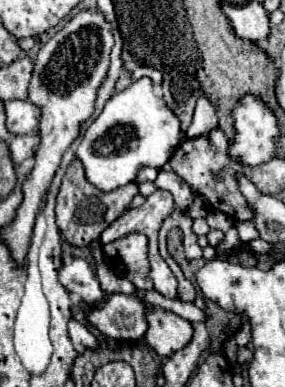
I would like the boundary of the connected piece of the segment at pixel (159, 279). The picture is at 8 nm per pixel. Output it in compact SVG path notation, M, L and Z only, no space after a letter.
M157 256L157 260L151 260L153 270L149 270L149 278L155 286L155 290L167 298L177 298L177 280L173 272L167 268L165 260Z

